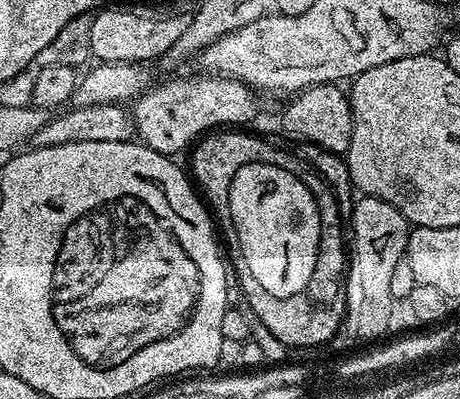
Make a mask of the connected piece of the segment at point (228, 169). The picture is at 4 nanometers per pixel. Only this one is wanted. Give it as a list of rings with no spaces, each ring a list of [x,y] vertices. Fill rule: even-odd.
[[[213,131],[202,136],[191,149],[191,154],[193,153],[191,177],[206,206],[211,210],[212,216],[219,222],[219,237],[227,250],[228,264],[235,267],[236,288],[241,288],[238,289],[240,296],[245,297],[249,309],[255,311],[255,315],[259,315],[265,313],[265,309],[261,309],[263,287],[259,287],[259,283],[255,283],[255,275],[251,275],[251,270],[247,267],[247,259],[243,259],[243,251],[239,247],[239,239],[229,210],[231,179],[235,179],[235,171],[239,171],[239,167],[247,167],[247,163],[262,161],[268,165],[287,169],[290,168],[291,162],[289,162],[287,150],[280,149],[279,146],[272,145],[271,142],[264,141],[263,138],[256,137],[253,133],[245,132],[249,131]],[[227,248],[229,248],[229,253]]]

